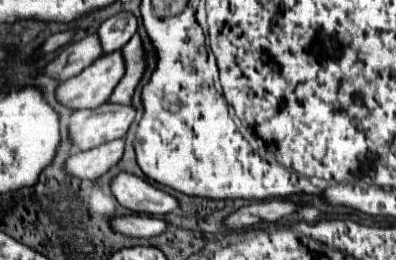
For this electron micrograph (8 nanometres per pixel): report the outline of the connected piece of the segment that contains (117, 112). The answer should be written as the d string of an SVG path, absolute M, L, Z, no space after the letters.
M105 102L93 110L77 110L71 116L69 134L79 150L89 150L123 138L137 116L135 106L121 106Z

